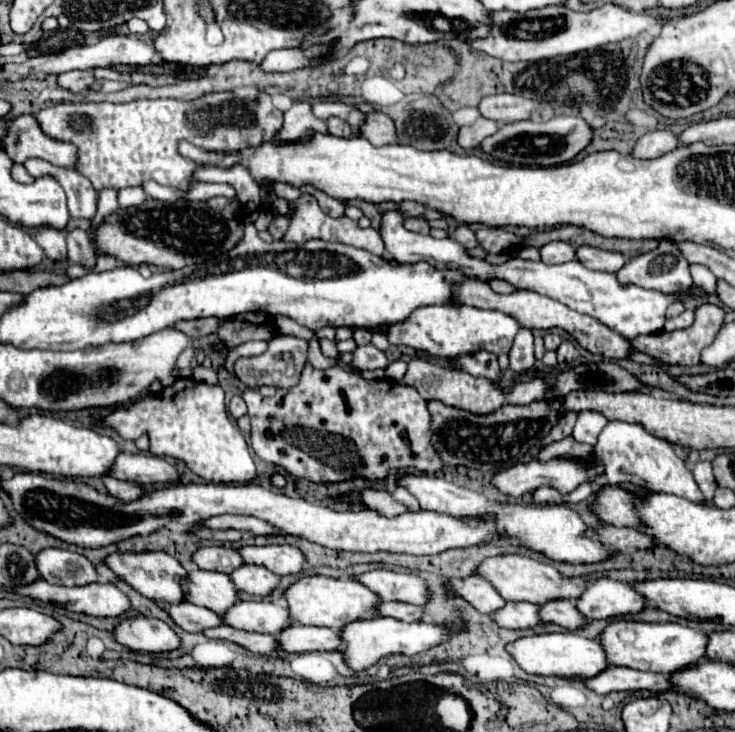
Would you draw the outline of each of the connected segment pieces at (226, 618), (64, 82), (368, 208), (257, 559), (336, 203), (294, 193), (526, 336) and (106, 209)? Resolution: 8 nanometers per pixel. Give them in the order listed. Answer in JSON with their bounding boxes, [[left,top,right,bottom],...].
[[221,602,291,634],[57,70,95,92],[349,200,381,228],[237,546,303,574],[305,186,345,218],[273,183,302,202],[509,328,535,372],[91,188,119,228]]

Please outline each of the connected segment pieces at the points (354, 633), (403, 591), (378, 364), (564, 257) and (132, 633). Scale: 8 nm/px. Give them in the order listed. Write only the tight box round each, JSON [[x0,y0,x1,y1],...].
[[341,618,449,672],[351,568,427,604],[351,344,387,370],[539,242,575,264],[113,618,179,652]]

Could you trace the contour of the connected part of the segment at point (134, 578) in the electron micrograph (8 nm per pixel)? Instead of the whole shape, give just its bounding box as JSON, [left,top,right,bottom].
[103,552,187,604]

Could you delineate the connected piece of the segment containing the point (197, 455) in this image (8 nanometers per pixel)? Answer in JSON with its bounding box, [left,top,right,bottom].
[93,378,255,484]

